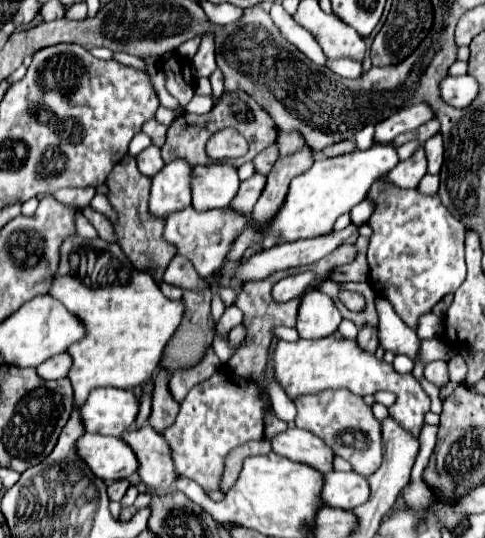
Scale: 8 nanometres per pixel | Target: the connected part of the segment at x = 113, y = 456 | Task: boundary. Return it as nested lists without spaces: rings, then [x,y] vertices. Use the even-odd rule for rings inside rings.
[[[85,433],[77,439],[77,455],[89,465],[93,475],[103,481],[127,479],[139,467],[137,457],[119,437]]]

